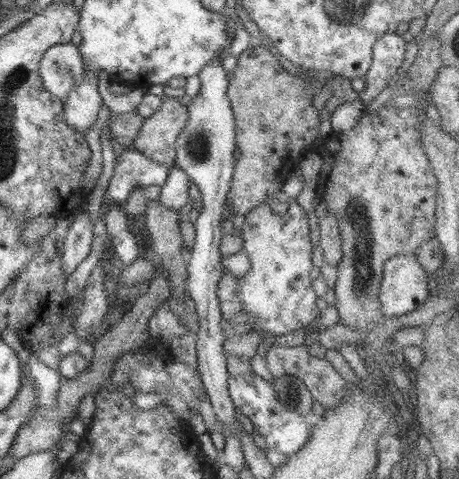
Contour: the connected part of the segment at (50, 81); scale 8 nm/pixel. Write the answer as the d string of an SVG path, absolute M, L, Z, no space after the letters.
M70 42L53 44L47 48L39 62L39 75L43 80L43 87L62 102L83 76L79 47Z

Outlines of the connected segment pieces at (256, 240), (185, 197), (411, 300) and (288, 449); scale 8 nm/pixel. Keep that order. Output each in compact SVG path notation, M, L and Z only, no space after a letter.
M277 192L270 203L261 204L245 214L244 224L239 236L244 239L243 249L247 252L250 260L250 270L239 279L238 300L242 312L242 324L244 317L256 317L254 325L258 329L272 332L275 335L297 331L313 322L320 311L316 304L318 294L312 285L310 271L313 268L312 242L309 232L309 218L304 208L295 200L295 195L285 192Z
M177 165L172 166L169 169L164 186L161 186L159 203L163 207L179 211L191 201L190 194L188 193L190 182L191 180L180 167Z
M414 254L386 261L378 295L383 316L400 317L420 309L429 296L428 279Z
M242 375L229 376L228 392L240 417L248 425L249 430L255 430L264 438L267 450L272 449L280 454L290 456L298 452L311 437L311 419L304 418L298 411L291 411L277 397L277 390L271 382L260 376Z

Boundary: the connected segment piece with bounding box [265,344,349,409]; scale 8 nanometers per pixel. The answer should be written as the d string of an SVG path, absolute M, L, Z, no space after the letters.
M272 346L265 353L268 370L276 377L292 376L299 378L311 392L313 400L318 400L325 409L335 408L349 394L347 382L336 372L335 368L324 357L315 357L309 349L300 346Z

